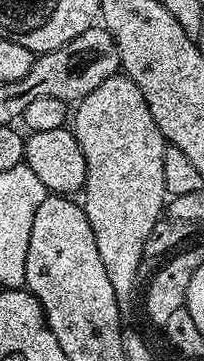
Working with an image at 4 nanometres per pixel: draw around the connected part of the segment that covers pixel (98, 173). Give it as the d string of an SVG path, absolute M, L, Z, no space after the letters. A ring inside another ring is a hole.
M122 72L109 76L105 84L97 84L89 96L79 99L73 110L73 133L85 156L81 205L93 228L101 261L110 267L107 274L109 282L113 284L116 300L120 307L127 308L131 293L135 290L139 265L145 262L145 240L153 232L153 226L164 217L165 203L169 198L165 188L165 148L168 143L161 128L157 128L157 120L153 120L149 112L149 104L145 104L145 96L141 96L141 88L137 88L137 84L133 84L133 80Z

